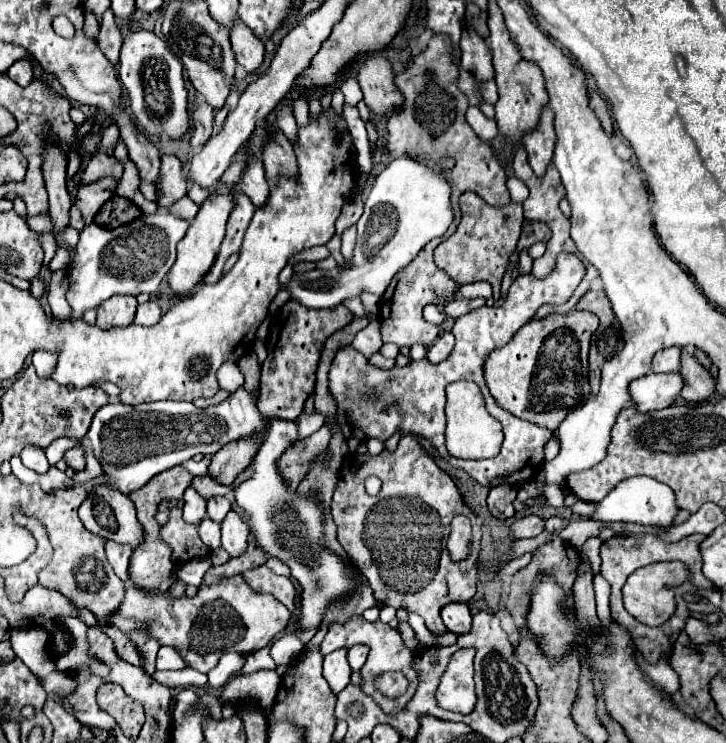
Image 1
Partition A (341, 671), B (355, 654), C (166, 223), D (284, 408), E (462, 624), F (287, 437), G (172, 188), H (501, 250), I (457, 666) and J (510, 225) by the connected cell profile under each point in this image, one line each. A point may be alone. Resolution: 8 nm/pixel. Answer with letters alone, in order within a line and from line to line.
A
B
C
D
E
F
G
H J
I

